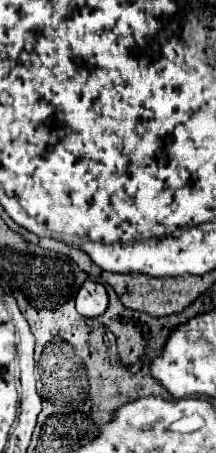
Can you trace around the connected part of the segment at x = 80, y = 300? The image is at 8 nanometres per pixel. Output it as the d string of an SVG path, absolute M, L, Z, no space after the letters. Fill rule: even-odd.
M85 281L77 293L77 313L83 317L97 317L107 309L107 291L101 283Z

